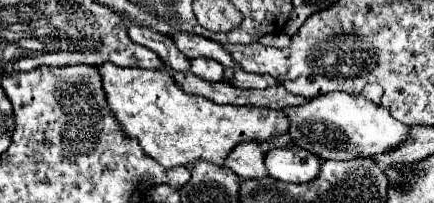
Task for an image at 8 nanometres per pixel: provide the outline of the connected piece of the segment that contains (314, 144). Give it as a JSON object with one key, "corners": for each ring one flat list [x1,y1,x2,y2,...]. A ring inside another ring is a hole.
{"corners":[[329,92,311,98,301,106,287,106,283,112,289,118,289,136,303,144,301,148,323,160,351,160,381,154,397,148,409,132,409,126,395,120,385,108,371,104,361,94,351,96,345,92]]}

